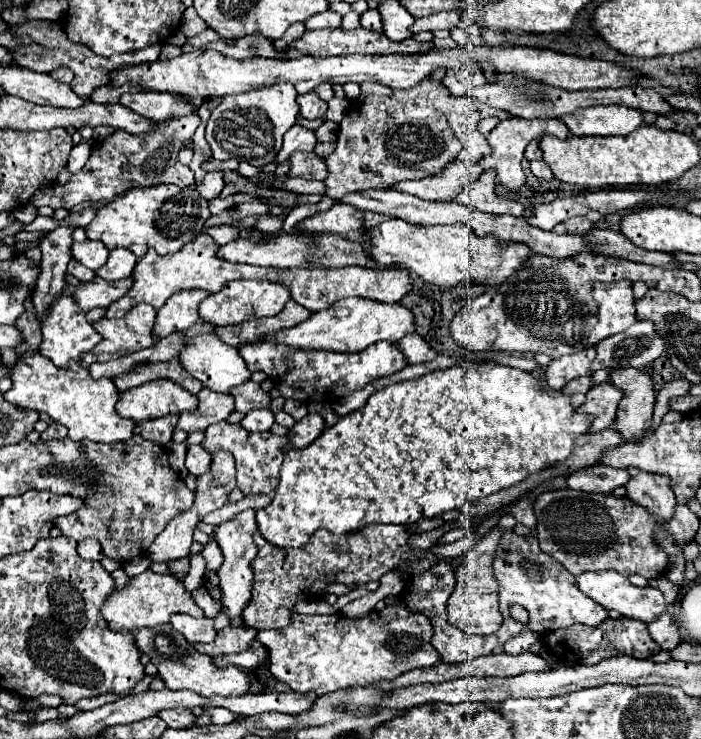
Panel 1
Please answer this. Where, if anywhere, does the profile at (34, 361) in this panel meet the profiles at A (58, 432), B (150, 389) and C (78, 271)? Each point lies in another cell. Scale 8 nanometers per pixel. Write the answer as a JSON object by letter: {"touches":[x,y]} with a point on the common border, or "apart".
{"A":{"touches":[62,425]},"B":{"touches":[117,411]},"C":"apart"}

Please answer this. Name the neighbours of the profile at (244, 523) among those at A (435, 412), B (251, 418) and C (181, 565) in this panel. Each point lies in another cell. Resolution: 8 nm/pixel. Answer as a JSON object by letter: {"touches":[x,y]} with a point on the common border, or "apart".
{"A":{"touches":[255,520]},"B":"apart","C":"apart"}

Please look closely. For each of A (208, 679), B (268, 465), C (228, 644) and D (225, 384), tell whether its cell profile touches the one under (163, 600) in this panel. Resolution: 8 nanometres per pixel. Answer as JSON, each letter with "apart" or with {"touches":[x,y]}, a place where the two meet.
{"A":{"touches":[151,626]},"B":"apart","C":"apart","D":"apart"}

